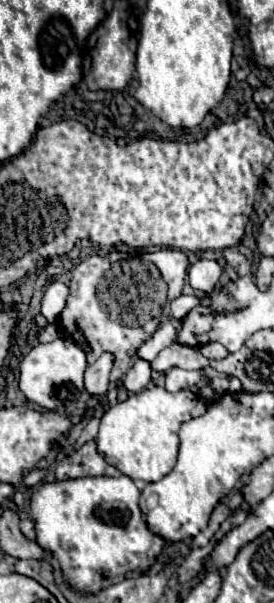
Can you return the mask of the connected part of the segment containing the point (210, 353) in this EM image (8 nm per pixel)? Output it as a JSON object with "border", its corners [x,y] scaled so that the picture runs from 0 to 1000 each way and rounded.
{"border":[[[755,569],[748,575],[734,575],[734,585],[755,595],[821,595],[836,589],[836,582],[821,575],[807,575],[807,569]]]}

